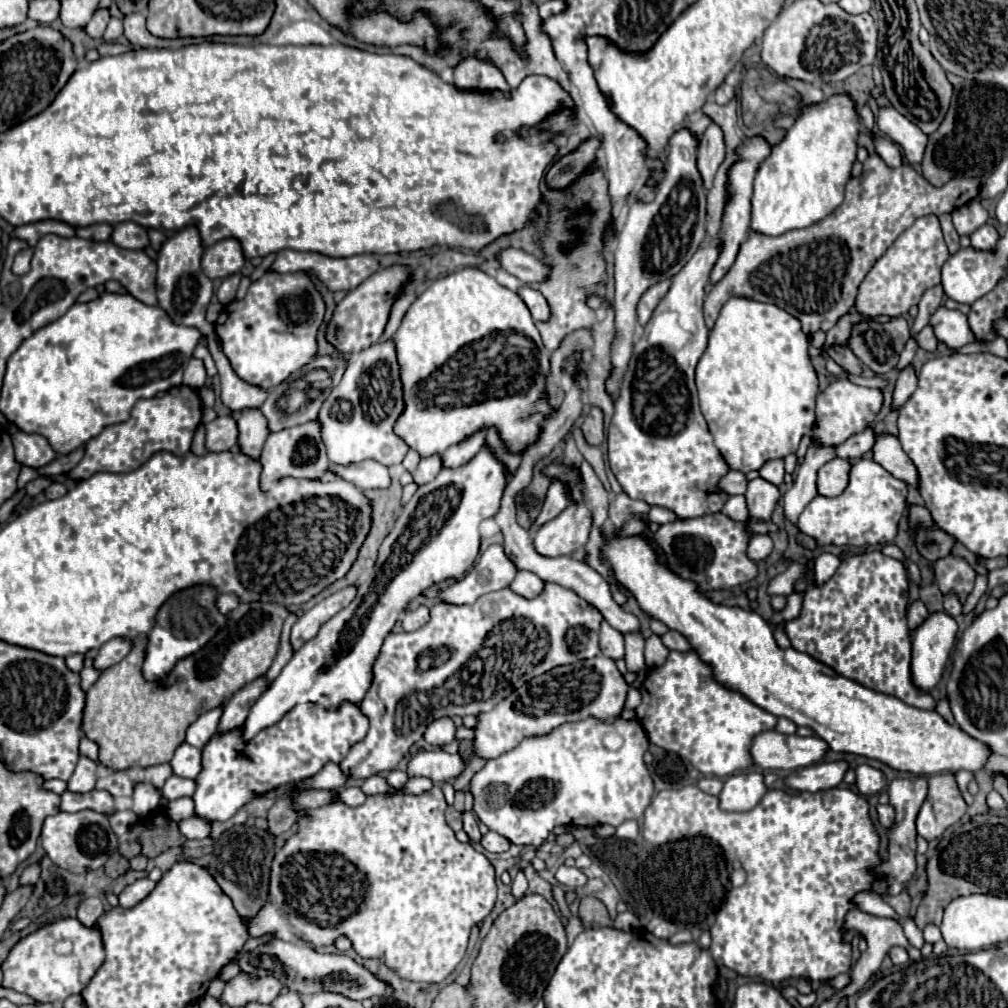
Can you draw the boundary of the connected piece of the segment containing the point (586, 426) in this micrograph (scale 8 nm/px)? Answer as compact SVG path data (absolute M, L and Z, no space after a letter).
M593 407L589 415L583 421L583 433L585 439L591 445L601 445L605 439L605 429L603 429L603 411L599 407Z

